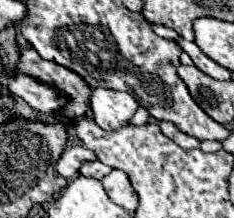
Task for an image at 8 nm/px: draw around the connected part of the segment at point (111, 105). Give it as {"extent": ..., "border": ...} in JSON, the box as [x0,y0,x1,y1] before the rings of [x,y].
{"extent":[91,87,139,131],"border":[[[95,87],[91,93],[91,111],[93,119],[99,123],[99,127],[111,131],[127,125],[137,111],[139,103],[133,93],[115,91],[107,87]]]}

